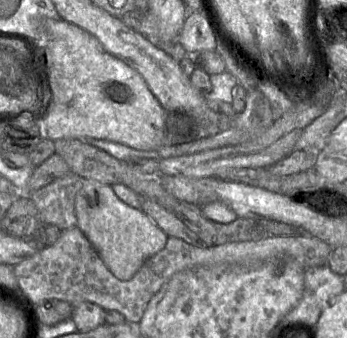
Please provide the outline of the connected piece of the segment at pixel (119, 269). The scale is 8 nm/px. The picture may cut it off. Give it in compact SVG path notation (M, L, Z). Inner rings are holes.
M84 179L75 196L77 226L112 274L120 280L129 280L147 259L165 247L169 236L141 209L122 201L111 185Z

